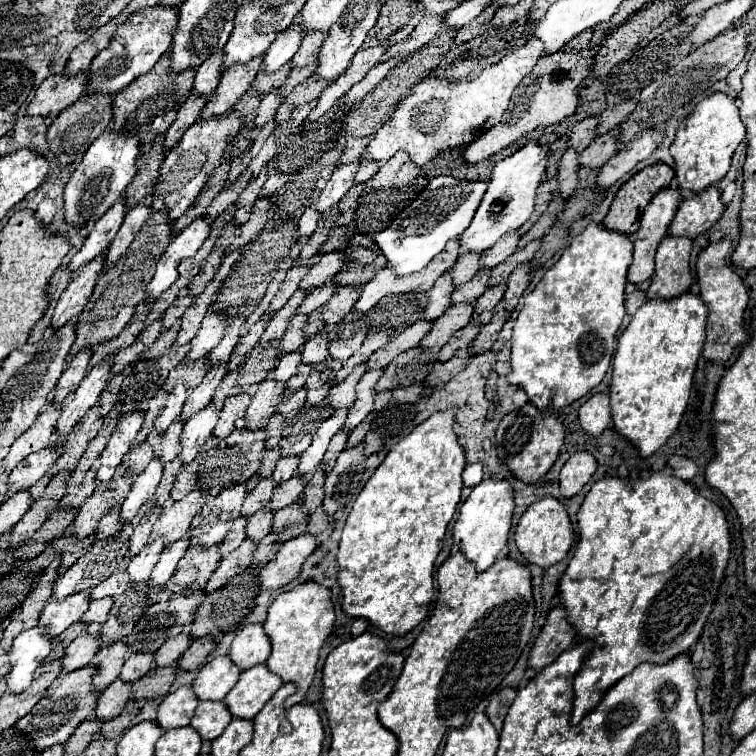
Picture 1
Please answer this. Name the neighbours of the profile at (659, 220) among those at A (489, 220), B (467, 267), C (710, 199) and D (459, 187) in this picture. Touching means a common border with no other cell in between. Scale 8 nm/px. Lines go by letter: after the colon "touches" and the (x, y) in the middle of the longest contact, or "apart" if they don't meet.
A: apart
B: apart
C: touches (673, 217)
D: apart

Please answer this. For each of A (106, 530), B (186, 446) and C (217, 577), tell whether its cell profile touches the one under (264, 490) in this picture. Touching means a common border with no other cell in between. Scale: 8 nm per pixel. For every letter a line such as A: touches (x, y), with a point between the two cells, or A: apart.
A: apart
B: apart
C: apart

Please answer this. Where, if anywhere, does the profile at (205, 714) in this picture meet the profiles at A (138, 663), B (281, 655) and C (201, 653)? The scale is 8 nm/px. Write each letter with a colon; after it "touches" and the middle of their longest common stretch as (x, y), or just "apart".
A: apart
B: apart
C: apart

